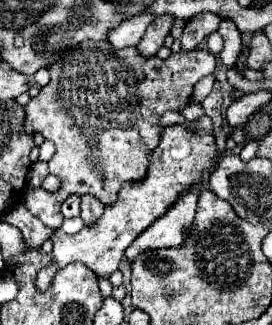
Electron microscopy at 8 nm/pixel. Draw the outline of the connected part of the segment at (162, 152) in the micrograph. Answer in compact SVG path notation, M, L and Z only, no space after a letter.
M180 124L168 126L162 132L158 148L152 154L152 162L148 166L144 180L126 182L122 186L122 190L118 192L118 200L106 208L104 216L96 224L84 226L78 234L72 234L72 236L62 232L60 228L54 232L54 236L52 236L52 244L54 244L52 262L50 262L50 266L42 268L36 276L38 292L48 292L48 286L52 286L54 274L70 262L86 264L88 268L92 268L92 272L96 272L98 278L108 278L112 272L116 272L126 248L152 222L156 222L160 216L164 216L164 212L168 212L168 208L188 188L192 188L194 184L200 184L206 174L214 172L214 168L218 164L216 158L218 158L218 148L214 144L212 134L198 136L194 132L188 132Z

